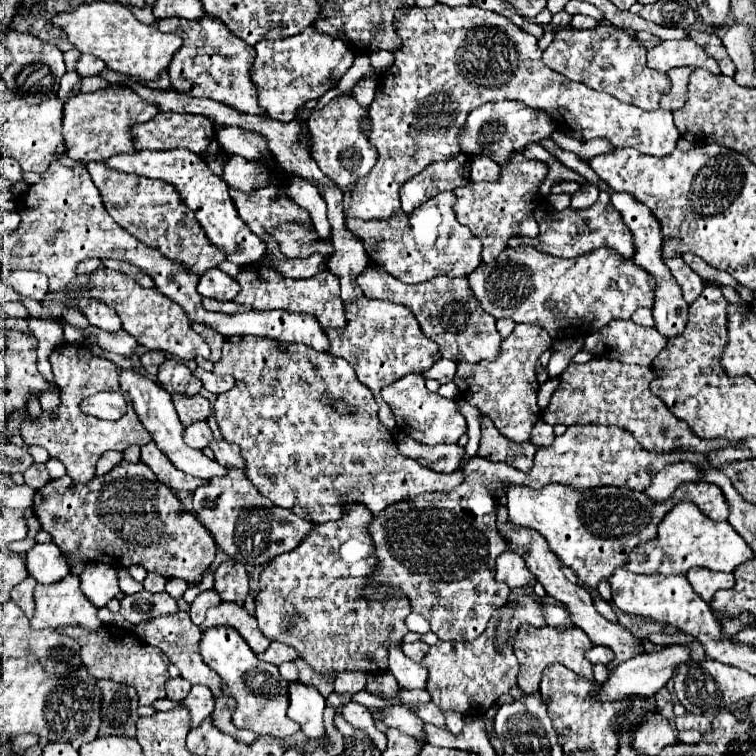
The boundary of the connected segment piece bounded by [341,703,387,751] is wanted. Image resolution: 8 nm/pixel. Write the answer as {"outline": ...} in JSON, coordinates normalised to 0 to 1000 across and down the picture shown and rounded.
{"outline":[[[454,930],[454,935],[451,935],[451,946],[454,946],[456,954],[462,954],[470,964],[483,967],[483,970],[491,975],[491,980],[496,983],[496,988],[499,988],[501,993],[509,991],[509,985],[512,985],[512,975],[509,975],[509,970],[504,970],[504,967],[496,962],[496,956],[493,956],[491,943],[488,943],[485,935],[472,933],[472,930]]]}

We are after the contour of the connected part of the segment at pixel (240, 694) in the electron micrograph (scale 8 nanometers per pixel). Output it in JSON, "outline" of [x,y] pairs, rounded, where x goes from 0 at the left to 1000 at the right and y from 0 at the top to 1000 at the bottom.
{"outline":[[[279,829],[269,835],[263,858],[269,874],[300,903],[306,922],[313,927],[306,948],[311,962],[372,978],[396,967],[396,959],[380,948],[382,901],[369,893],[369,885],[364,880],[343,874],[321,843],[308,835],[308,829]]]}

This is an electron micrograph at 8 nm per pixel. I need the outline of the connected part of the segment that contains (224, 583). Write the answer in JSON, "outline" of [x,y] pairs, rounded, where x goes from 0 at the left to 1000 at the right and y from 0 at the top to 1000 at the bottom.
{"outline":[[[295,742],[284,753],[284,782],[292,787],[295,795],[313,798],[316,803],[324,798],[329,787],[329,771],[327,758],[319,745],[311,742]]]}

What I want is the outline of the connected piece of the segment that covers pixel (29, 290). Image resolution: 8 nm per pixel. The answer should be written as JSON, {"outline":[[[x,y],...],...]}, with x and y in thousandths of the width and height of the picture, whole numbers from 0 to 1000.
{"outline":[[[15,358],[9,361],[12,377],[41,396],[60,396],[62,390],[62,366],[52,358]]]}

